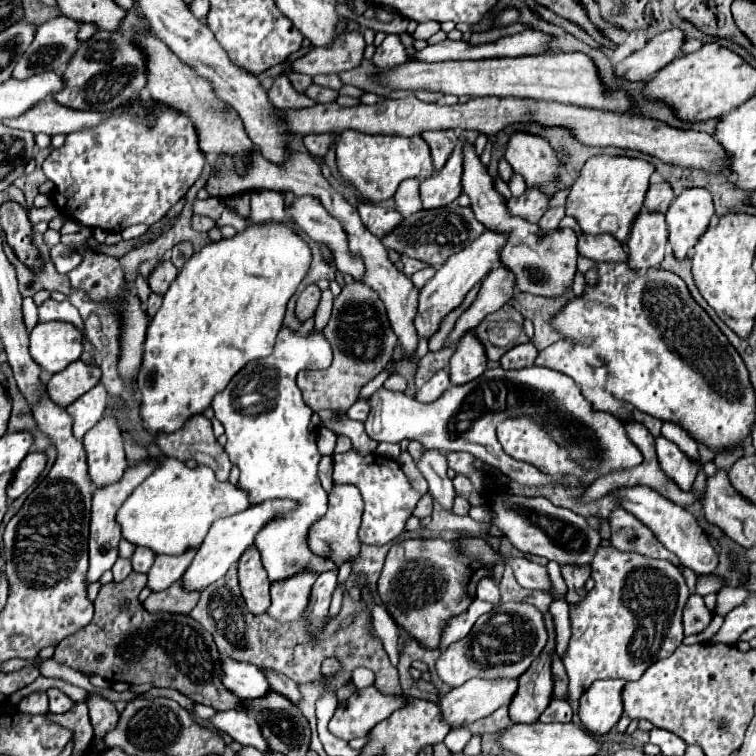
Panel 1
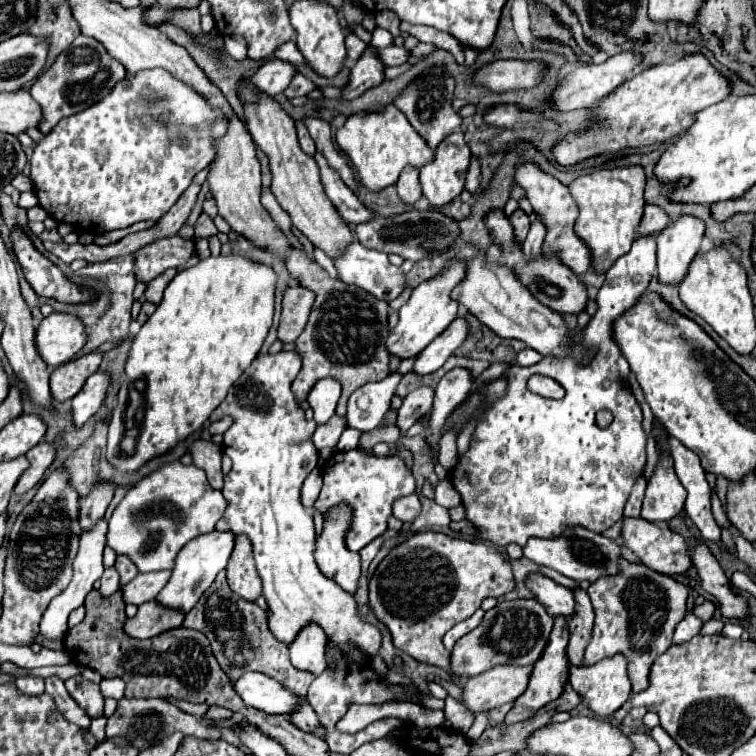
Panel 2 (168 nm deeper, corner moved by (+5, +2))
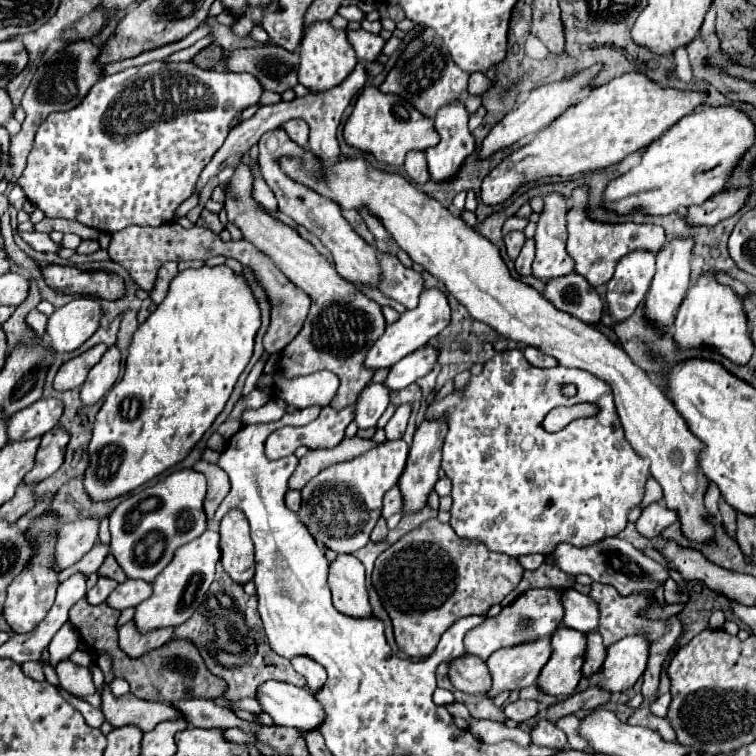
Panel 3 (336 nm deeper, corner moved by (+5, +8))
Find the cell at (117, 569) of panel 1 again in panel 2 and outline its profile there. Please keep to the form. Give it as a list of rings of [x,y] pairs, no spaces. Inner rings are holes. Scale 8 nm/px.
[[[114,567],[106,569],[100,581],[102,581],[102,585],[100,585],[100,593],[102,593],[104,597],[110,597],[110,595],[116,593],[118,587],[120,587],[120,577],[118,577],[118,573],[116,573]]]

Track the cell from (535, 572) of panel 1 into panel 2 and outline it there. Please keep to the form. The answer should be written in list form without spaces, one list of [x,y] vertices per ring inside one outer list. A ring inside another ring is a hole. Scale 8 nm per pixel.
[[[528,573],[528,589],[534,593],[534,597],[548,609],[548,613],[554,615],[572,615],[574,613],[574,595],[570,589],[554,583],[552,579],[540,575],[540,573]]]

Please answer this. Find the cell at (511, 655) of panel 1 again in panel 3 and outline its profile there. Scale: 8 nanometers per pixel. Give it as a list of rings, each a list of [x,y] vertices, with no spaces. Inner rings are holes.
[[[548,587],[548,589],[530,589],[524,595],[520,595],[512,605],[504,607],[500,615],[486,619],[482,625],[478,625],[476,629],[472,629],[464,643],[468,653],[480,657],[482,661],[486,661],[494,651],[502,649],[502,647],[512,647],[516,643],[528,643],[528,641],[536,641],[542,639],[550,633],[554,633],[554,629],[562,623],[564,619],[564,607],[562,607],[562,591],[558,587]]]

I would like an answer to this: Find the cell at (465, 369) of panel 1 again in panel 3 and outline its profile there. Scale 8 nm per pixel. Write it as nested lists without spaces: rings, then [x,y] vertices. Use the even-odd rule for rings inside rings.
[[[424,421],[414,433],[414,441],[410,445],[408,461],[404,467],[404,475],[400,475],[400,493],[404,499],[404,513],[414,513],[420,511],[428,503],[428,495],[434,489],[434,483],[438,481],[438,469],[440,469],[440,459],[442,459],[442,445],[444,445],[444,421]]]

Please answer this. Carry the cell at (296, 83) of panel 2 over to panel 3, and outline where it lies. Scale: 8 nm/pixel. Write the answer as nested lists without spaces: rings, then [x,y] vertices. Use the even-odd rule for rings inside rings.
[[[270,43],[252,49],[236,49],[224,59],[226,71],[256,75],[264,89],[276,93],[292,89],[298,83],[298,65],[298,53]]]

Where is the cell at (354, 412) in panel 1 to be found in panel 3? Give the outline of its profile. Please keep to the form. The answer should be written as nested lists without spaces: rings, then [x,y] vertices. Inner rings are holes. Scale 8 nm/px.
[[[368,385],[356,401],[356,423],[360,429],[376,427],[388,407],[388,389],[384,385]]]

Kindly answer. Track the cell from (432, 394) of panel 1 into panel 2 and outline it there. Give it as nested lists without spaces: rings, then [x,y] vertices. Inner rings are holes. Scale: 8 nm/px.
[[[422,385],[418,389],[414,389],[412,393],[408,393],[404,397],[404,403],[398,411],[398,427],[404,433],[408,427],[414,425],[414,421],[418,417],[422,417],[424,413],[428,413],[432,409],[432,401],[434,401],[434,389],[428,385]]]

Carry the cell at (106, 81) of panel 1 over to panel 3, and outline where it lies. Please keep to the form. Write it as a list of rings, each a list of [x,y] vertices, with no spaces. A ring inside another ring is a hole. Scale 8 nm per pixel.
[[[74,41],[70,45],[66,45],[62,51],[58,51],[56,55],[52,55],[44,65],[40,65],[22,97],[22,107],[26,109],[26,119],[22,123],[20,133],[12,135],[12,175],[8,179],[8,183],[16,183],[18,177],[22,175],[24,167],[26,167],[26,157],[32,149],[32,141],[34,135],[38,131],[38,127],[42,125],[42,121],[54,113],[54,111],[68,111],[72,107],[76,107],[86,93],[90,91],[90,87],[100,79],[102,73],[102,65],[96,63],[96,57],[100,55],[100,47],[94,45],[92,41]]]

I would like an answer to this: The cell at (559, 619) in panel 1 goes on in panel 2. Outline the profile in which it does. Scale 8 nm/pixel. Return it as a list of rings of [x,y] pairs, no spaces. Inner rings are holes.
[[[622,655],[602,659],[592,667],[570,665],[570,685],[582,697],[582,701],[588,705],[588,709],[600,719],[606,719],[616,709],[620,709],[628,701],[628,697],[632,693],[630,679],[628,679],[628,673],[626,673],[626,659]]]

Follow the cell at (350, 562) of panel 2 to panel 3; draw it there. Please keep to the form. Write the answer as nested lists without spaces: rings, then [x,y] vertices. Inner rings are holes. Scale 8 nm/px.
[[[338,555],[338,559],[330,563],[328,585],[332,589],[334,607],[344,615],[356,619],[372,617],[364,585],[364,565],[354,555]]]

